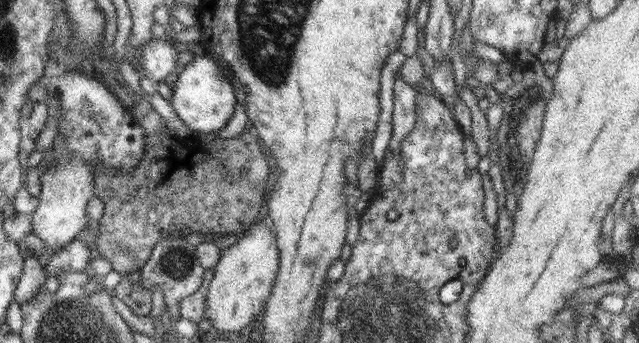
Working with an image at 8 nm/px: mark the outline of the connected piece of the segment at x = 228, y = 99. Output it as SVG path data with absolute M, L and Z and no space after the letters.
M212 54L195 56L193 61L178 71L178 80L172 89L170 102L176 115L186 127L202 135L226 127L237 103L234 96L234 85L230 82L229 75L224 73L224 67L216 62L217 60L221 61Z

